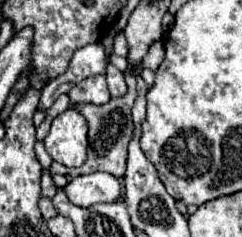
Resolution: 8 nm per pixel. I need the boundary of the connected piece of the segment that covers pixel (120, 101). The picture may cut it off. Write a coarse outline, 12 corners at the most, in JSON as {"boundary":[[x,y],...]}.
{"boundary":[[140,70],[125,71],[127,94],[75,104],[89,124],[87,162],[71,176],[125,172]]}

